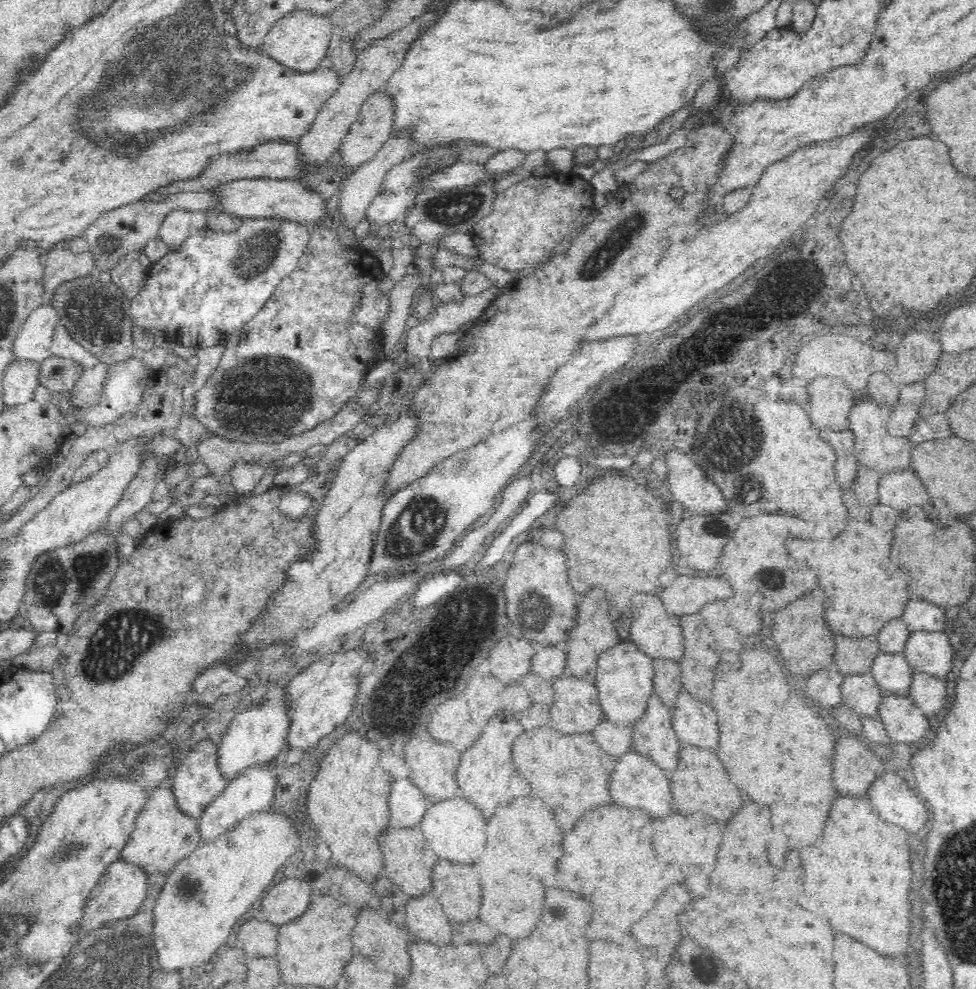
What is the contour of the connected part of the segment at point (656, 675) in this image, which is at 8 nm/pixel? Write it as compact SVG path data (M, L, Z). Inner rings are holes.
M647 656L651 660L652 692L651 695L658 695L660 701L671 709L676 703L680 694L682 684L680 682L680 670L676 662Z

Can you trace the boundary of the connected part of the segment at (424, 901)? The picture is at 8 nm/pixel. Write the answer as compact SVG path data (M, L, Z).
M411 896L404 902L402 916L406 930L412 930L418 938L432 944L448 944L450 927L438 900L434 896Z

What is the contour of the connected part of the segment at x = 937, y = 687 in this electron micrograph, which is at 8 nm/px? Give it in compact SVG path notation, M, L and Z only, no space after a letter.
M913 671L908 696L925 714L932 716L946 703L946 683L942 678Z

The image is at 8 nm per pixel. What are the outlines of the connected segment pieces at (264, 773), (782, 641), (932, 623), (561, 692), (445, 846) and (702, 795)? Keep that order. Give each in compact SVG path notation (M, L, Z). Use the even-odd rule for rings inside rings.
M272 763L247 768L238 778L227 781L223 792L217 794L197 818L199 837L207 841L213 840L219 832L233 827L251 814L270 809L277 789L276 777L272 773Z
M816 589L773 614L772 635L778 635L776 646L780 650L780 656L784 658L784 664L790 664L790 668L806 670L804 662L810 662L811 672L813 669L820 670L833 665L835 644L831 632L829 632L829 628L826 628L823 620L825 598L827 596L824 590ZM814 634L818 634L816 640L814 640ZM800 640L804 640L804 642L800 642Z
M908 600L904 606L901 619L908 628L924 628L926 631L944 630L944 611L938 606L924 600Z
M574 675L558 676L554 680L554 692L556 692L556 698L554 698L552 706L556 706L556 710L552 708L550 714L558 716L558 718L550 718L550 722L552 722L552 726L558 732L562 733L562 730L568 730L570 734L564 734L566 736L591 732L598 723L604 720L602 718L604 716L603 711L600 709L596 696L594 682L582 680Z
M454 798L454 800L440 800L440 802L430 802L422 820L420 820L420 828L426 836L426 844L442 858L452 858L452 860L472 860L466 858L462 854L466 854L466 850L474 844L478 844L480 840L486 838L486 818L482 814L482 810L478 810L474 804L470 804L464 798Z
M682 746L680 760L676 770L670 776L670 790L672 790L672 806L680 812L698 812L704 810L714 818L728 818L734 808L740 806L740 792L728 780L728 774L722 762L716 758L712 750L696 748L696 746Z

